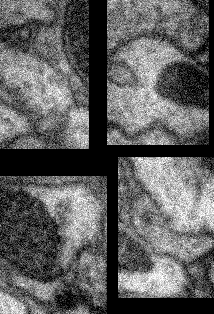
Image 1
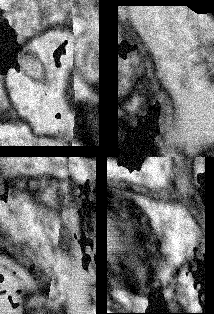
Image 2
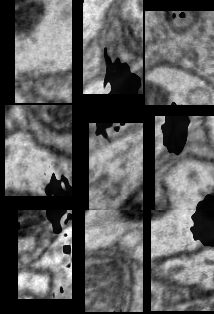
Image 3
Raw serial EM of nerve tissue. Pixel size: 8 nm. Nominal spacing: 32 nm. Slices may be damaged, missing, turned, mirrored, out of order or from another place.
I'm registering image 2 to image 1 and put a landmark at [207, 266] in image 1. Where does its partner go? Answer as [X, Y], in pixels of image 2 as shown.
[193, 157]

